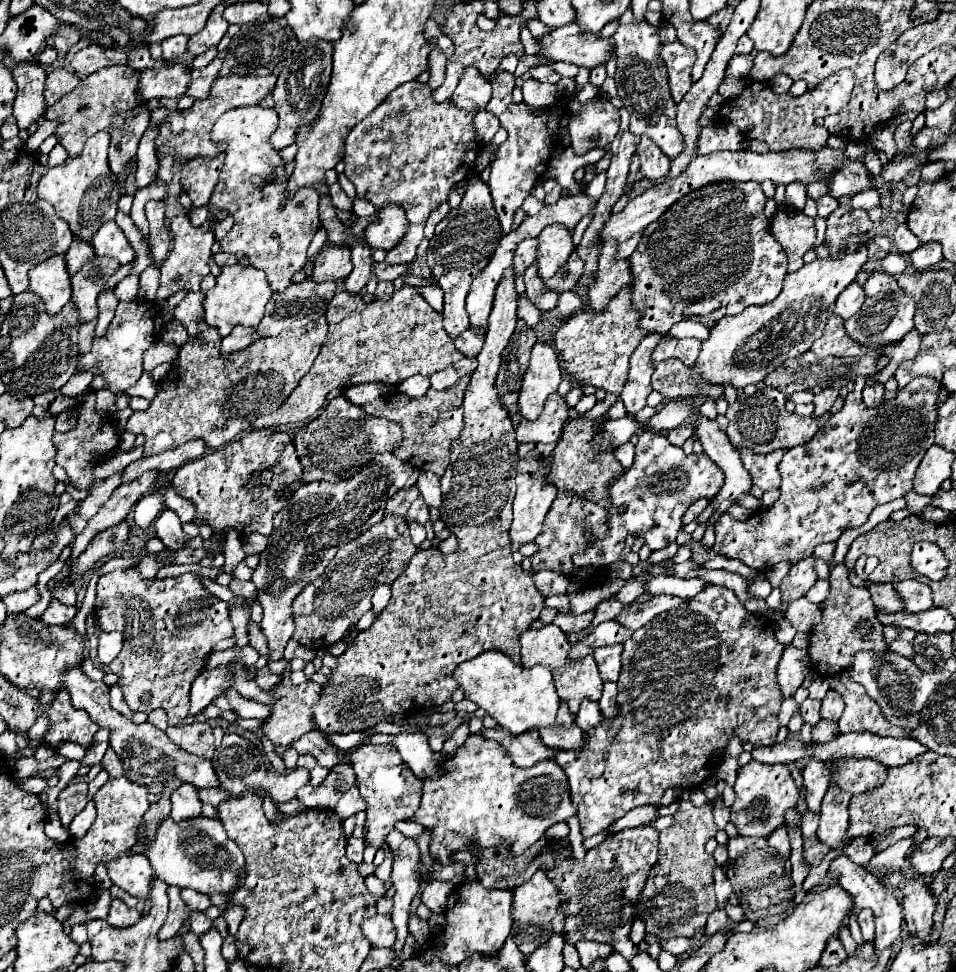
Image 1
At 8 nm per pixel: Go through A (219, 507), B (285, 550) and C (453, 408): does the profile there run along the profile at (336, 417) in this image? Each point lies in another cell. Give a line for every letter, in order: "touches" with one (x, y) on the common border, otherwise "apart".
A: touches (298, 458)
B: touches (352, 474)
C: touches (387, 420)

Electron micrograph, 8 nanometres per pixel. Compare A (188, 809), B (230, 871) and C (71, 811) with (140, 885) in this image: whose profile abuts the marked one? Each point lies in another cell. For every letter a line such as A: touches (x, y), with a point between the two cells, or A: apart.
A: apart
B: touches (148, 861)
C: apart

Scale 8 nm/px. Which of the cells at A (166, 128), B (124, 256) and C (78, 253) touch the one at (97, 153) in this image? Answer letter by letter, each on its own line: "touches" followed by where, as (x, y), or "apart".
A: apart
B: touches (99, 227)
C: touches (82, 239)

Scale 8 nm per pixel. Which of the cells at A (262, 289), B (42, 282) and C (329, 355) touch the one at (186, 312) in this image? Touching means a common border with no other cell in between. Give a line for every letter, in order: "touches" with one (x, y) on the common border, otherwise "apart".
A: touches (202, 306)
B: apart
C: apart

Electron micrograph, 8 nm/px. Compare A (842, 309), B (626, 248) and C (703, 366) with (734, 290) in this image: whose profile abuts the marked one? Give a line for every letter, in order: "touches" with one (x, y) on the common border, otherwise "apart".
A: apart
B: touches (637, 245)
C: touches (753, 305)

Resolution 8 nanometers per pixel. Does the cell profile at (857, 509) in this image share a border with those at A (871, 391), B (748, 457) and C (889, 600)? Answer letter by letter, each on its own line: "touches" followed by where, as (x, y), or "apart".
A: touches (865, 404)
B: touches (778, 468)
C: apart

